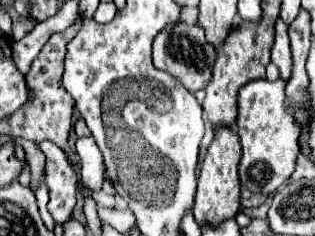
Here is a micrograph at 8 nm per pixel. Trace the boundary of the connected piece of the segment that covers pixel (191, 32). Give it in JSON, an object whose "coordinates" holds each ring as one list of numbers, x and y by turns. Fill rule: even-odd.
{"coordinates":[[176,23,174,27,162,31,154,41,154,65,162,71,168,71,192,93,208,85,214,61,216,61,216,49,206,41,204,29,198,25]]}

